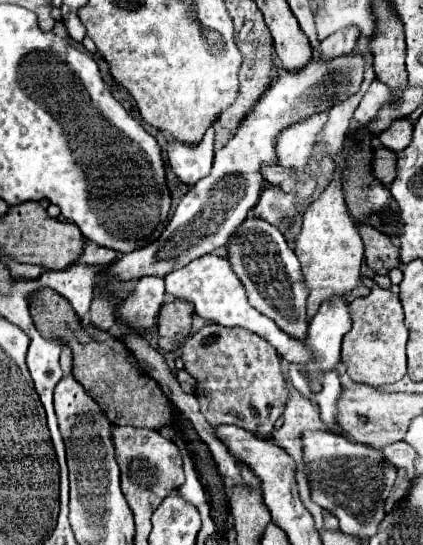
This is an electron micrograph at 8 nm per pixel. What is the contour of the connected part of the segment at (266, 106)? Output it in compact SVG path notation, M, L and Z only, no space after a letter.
M356 51L344 55L344 57L336 57L330 61L324 59L312 59L306 67L298 69L298 71L286 71L282 69L278 73L278 79L258 97L258 101L246 111L246 115L240 119L238 131L234 133L234 137L214 155L214 165L208 177L200 179L180 201L180 205L176 207L174 217L170 219L168 227L164 229L164 233L160 235L158 241L154 241L148 247L142 247L134 253L122 255L122 259L118 259L116 263L112 263L106 269L106 279L120 279L120 281L132 281L132 279L140 279L146 275L156 275L156 277L166 277L170 271L176 271L184 265L188 265L190 261L212 253L214 249L222 247L228 243L230 235L234 233L234 229L248 217L248 213L254 209L254 205L260 199L260 193L266 185L266 179L260 175L262 165L278 165L278 155L276 155L276 139L278 135L288 129L294 123L300 123L316 113L328 111L330 107L334 107L336 103L348 99L350 95L358 93L362 79L364 79L364 67L366 61L362 55L358 55Z

